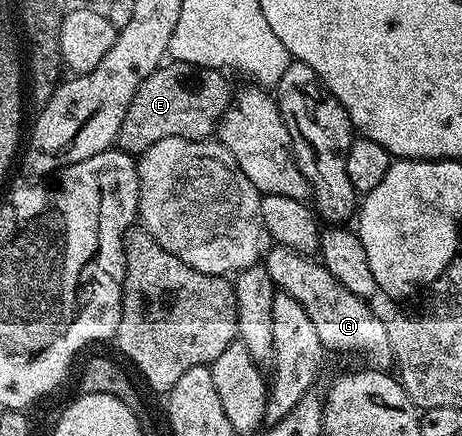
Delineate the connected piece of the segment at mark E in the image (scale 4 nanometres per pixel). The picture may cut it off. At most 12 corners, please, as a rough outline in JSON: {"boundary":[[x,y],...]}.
{"boundary":[[183,68],[148,73],[120,125],[137,157],[164,137],[209,140],[230,106],[224,80],[193,91]]}

